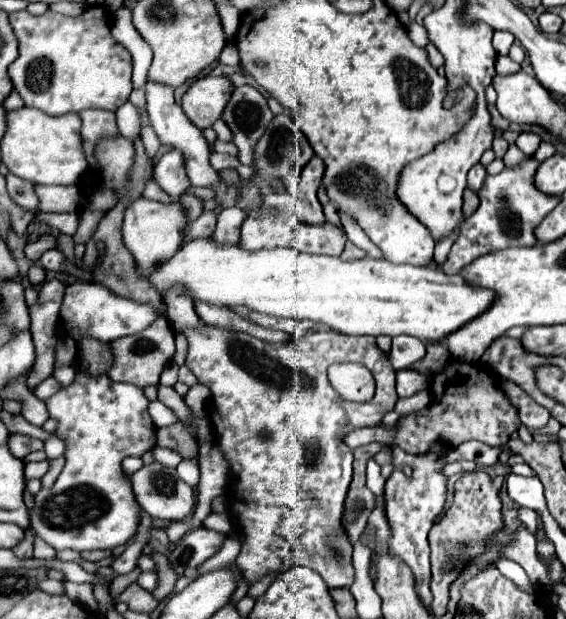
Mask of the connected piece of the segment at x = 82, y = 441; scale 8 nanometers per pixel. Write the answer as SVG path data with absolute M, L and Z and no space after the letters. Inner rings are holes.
M78 374L72 386L62 388L46 400L46 408L50 418L58 420L56 432L66 442L66 466L52 488L42 488L34 496L34 508L30 514L32 530L54 550L112 550L116 546L128 544L134 538L138 526L138 504L120 462L126 456L142 456L146 450L150 450L150 444L152 448L156 446L156 428L148 414L148 400L142 388L114 382L108 376L92 378Z

